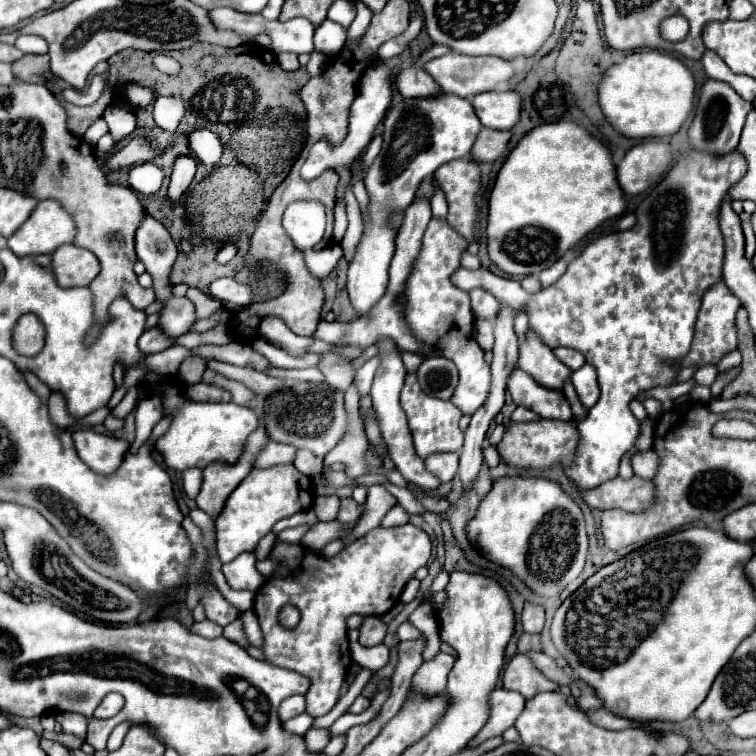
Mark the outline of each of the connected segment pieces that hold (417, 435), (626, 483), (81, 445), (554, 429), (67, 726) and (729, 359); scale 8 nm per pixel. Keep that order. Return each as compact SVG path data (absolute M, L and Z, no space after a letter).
M407 374L405 386L401 390L401 408L407 414L409 430L413 434L413 444L417 456L425 458L433 452L447 452L447 450L459 450L463 446L463 432L459 430L459 418L461 410L453 406L449 400L439 400L429 394L425 394L417 382L415 374Z
M633 476L631 480L613 478L593 490L581 492L583 500L589 504L589 508L623 508L623 510L643 510L653 500L653 484L649 480Z
M89 428L77 430L73 434L73 440L75 440L79 458L95 474L101 474L101 476L111 476L113 472L117 472L129 450L129 442L113 438L113 436L97 434Z
M537 420L529 424L509 424L503 440L499 442L499 454L511 466L519 468L535 468L545 470L557 464L567 464L573 458L577 446L577 428L573 422L559 422L559 420Z
M57 712L55 720L63 726L63 732L69 732L69 734L85 738L87 720L81 714L77 714L77 712Z
M735 349L721 358L721 362L717 364L719 366L719 372L725 372L727 368L734 368L741 364L742 356L738 349Z

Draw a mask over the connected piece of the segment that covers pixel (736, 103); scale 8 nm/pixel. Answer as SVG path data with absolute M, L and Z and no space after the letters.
M707 78L699 86L699 96L697 96L697 104L695 104L695 116L693 116L693 122L689 126L689 144L693 148L707 150L707 152L713 152L713 154L731 152L733 146L737 148L741 128L743 128L745 118L747 118L747 114L751 110L753 110L753 104L743 100L729 84L725 84L721 80Z

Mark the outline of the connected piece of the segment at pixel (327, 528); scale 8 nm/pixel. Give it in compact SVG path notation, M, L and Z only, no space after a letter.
M333 520L333 522L317 522L303 538L301 538L301 544L313 552L319 552L327 542L335 540L335 538L341 538L343 532L341 532L341 522L339 520Z

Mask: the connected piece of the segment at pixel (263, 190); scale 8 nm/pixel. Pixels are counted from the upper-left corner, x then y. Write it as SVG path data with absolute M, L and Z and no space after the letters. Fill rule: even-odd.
M193 44L187 50L179 50L175 52L175 60L181 64L181 72L177 76L167 76L163 72L159 72L153 66L153 52L141 52L141 50L121 50L115 56L109 58L109 86L115 88L117 86L125 86L125 84L139 84L139 86L147 86L153 88L155 92L161 92L161 96L179 96L185 102L185 120L181 120L177 132L167 132L161 130L159 126L155 128L155 122L151 118L151 106L145 110L137 110L137 118L141 118L141 126L131 134L133 138L137 134L155 134L157 142L161 144L163 152L157 154L157 158L153 158L151 162L155 162L159 168L165 168L165 184L163 188L167 188L169 182L169 174L173 160L179 154L191 154L189 150L189 140L187 136L191 134L191 130L199 130L201 124L207 126L207 130L213 130L223 144L223 154L221 154L221 162L217 162L217 166L229 166L229 168L241 168L241 176L249 178L249 194L253 194L253 198L259 198L263 202L269 202L275 186L279 186L283 182L283 178L287 176L287 172L291 170L293 162L299 156L299 148L303 148L305 144L305 106L299 100L297 92L299 88L309 80L309 74L305 68L299 68L295 72L285 72L279 68L277 60L273 58L271 50L265 50L259 44L245 44L233 50L227 48L217 48L217 46L209 46L209 44ZM205 56L215 56L217 58L217 66L201 72L199 62Z

